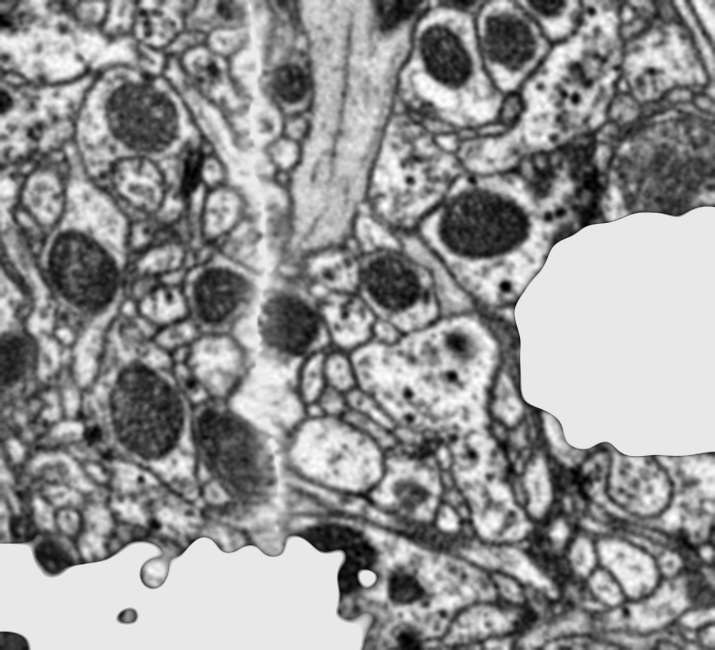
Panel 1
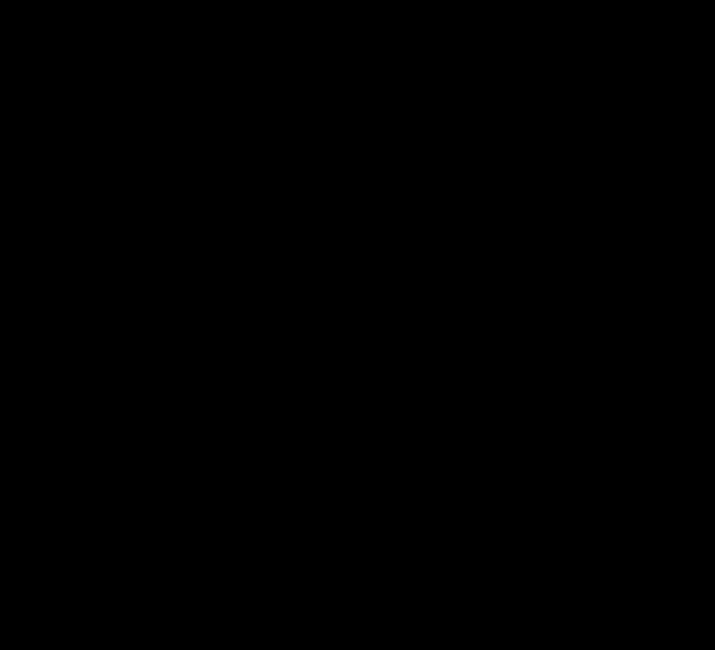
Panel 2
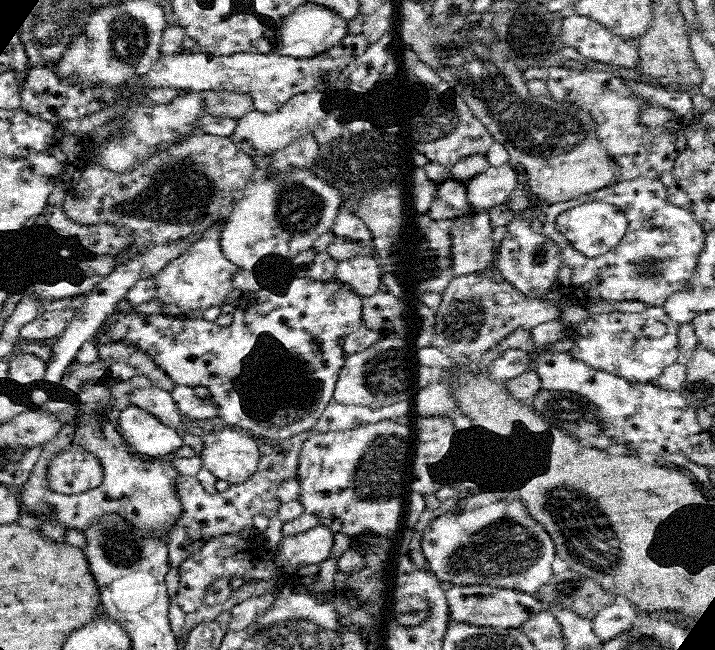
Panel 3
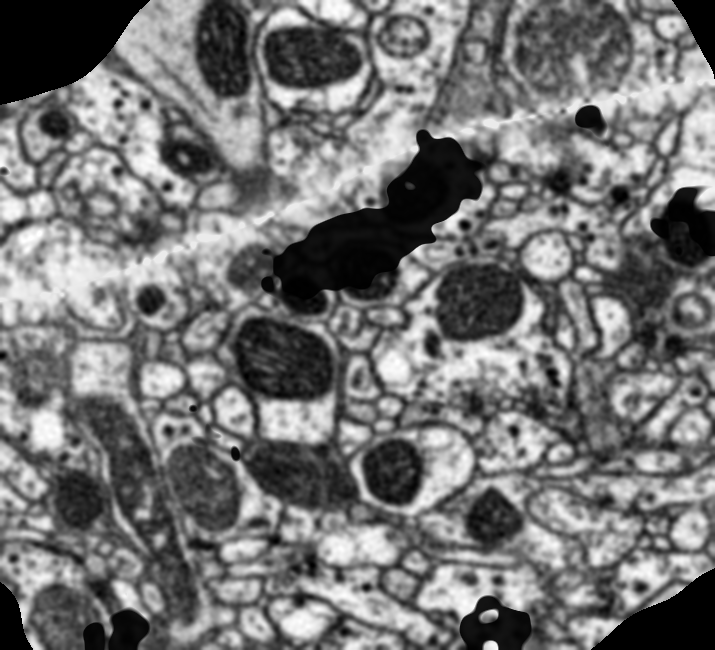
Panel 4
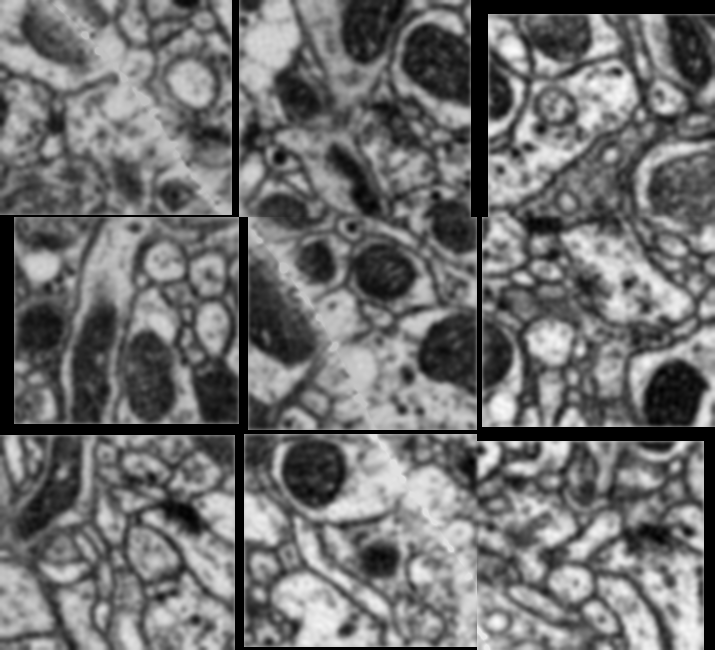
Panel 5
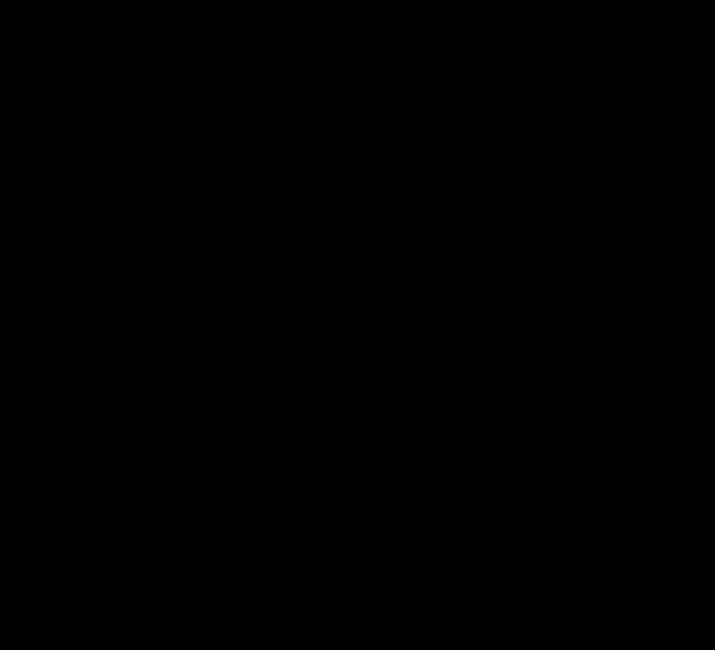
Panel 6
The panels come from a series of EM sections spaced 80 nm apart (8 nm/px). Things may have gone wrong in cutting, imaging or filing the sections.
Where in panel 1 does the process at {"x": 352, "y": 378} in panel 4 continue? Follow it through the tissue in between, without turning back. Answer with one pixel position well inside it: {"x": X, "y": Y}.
{"x": 339, "y": 373}

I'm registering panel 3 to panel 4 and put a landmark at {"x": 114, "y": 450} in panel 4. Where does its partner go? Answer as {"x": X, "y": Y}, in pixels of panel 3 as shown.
{"x": 519, "y": 102}

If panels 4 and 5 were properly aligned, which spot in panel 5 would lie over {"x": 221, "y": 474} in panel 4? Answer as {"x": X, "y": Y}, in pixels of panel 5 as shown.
{"x": 175, "y": 380}

